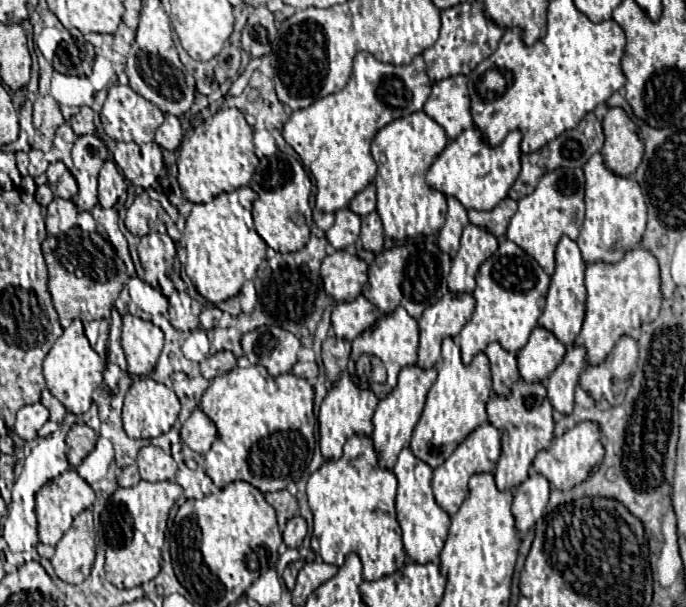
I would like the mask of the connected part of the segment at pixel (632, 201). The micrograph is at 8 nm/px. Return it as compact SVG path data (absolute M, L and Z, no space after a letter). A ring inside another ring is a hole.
M593 154L589 162L583 166L583 172L585 172L587 214L577 238L579 250L587 264L599 262L599 260L617 262L623 258L623 254L629 248L635 248L641 242L641 236L645 232L647 206L645 206L641 188L637 186L635 178L613 174L605 166L601 154Z

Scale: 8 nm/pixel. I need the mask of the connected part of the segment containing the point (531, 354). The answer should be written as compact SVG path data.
M537 326L531 332L529 342L517 352L521 378L527 382L545 380L563 360L565 352L567 348L555 338L553 332L545 330L543 326Z

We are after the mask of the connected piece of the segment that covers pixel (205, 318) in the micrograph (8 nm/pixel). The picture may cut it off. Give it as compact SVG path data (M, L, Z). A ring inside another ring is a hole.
M206 306L203 308L199 320L201 326L206 330L211 330L217 325L223 312L216 306Z

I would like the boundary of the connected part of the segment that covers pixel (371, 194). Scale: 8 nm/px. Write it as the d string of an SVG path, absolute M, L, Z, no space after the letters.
M369 184L365 190L361 190L361 192L351 200L349 208L351 208L355 214L359 214L359 216L367 216L369 212L375 210L375 204L377 204L377 200L375 200L375 184Z

